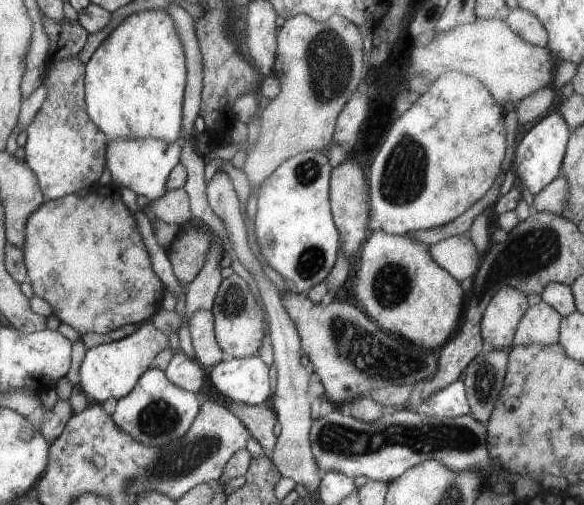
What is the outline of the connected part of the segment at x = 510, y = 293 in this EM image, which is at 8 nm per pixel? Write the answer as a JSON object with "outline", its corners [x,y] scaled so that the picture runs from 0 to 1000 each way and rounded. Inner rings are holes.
{"outline":[[[860,570],[842,590],[822,642],[830,685],[844,693],[877,685],[902,608],[902,588],[889,572]]]}

